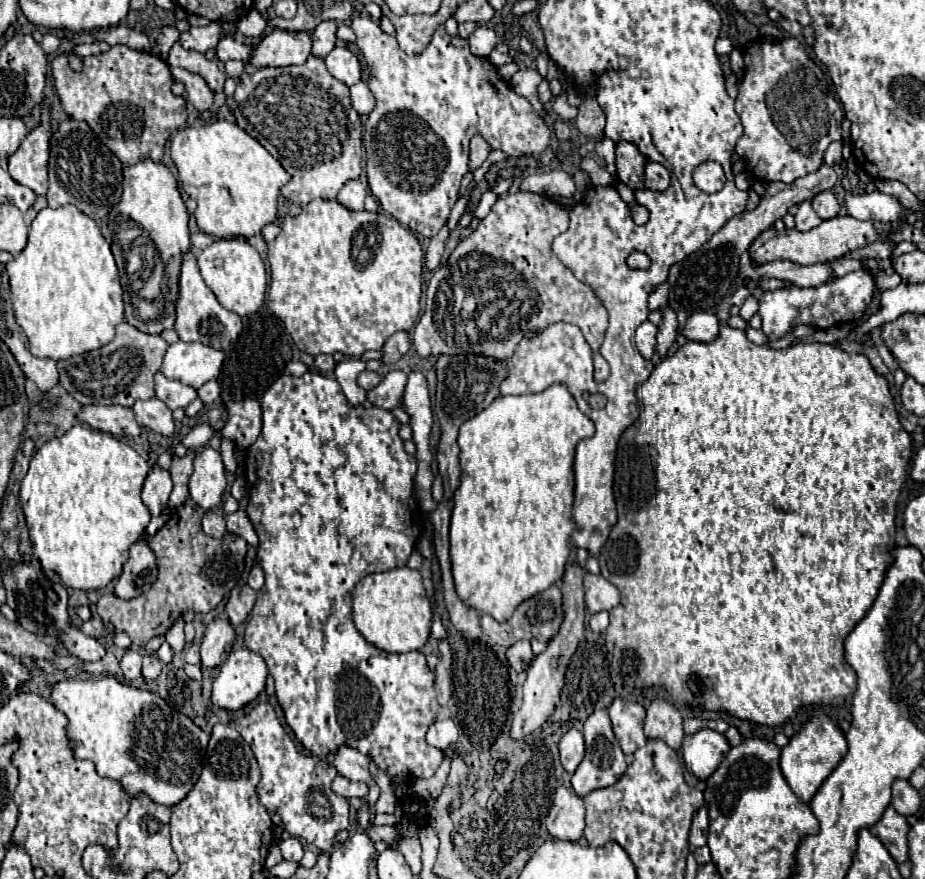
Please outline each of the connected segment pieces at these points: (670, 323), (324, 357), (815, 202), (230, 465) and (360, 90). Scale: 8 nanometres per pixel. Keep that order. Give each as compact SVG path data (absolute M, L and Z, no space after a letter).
M668 303L660 307L660 313L662 313L662 323L658 325L658 345L656 345L656 353L660 357L664 357L666 351L668 351L668 347L676 341L678 321L676 321L674 309Z
M320 354L314 359L314 367L320 371L320 373L330 373L334 367L336 367L336 361L332 359L330 354Z
M820 191L812 199L812 207L818 213L818 217L822 217L822 219L832 219L840 213L840 203L836 201L836 197L830 191Z
M222 439L222 459L224 459L224 467L230 473L236 473L236 461L234 461L234 443L228 439Z
M358 81L356 85L352 85L350 95L352 95L352 105L360 115L368 115L376 105L374 95L372 95L372 91L368 89L368 85L364 81Z

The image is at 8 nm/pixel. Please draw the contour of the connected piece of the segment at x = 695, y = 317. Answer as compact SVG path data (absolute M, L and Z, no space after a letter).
M692 313L682 327L682 335L690 341L712 341L718 335L718 319L714 313Z

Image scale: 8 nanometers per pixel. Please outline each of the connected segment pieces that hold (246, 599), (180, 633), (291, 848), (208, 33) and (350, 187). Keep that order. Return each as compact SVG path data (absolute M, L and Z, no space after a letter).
M238 585L232 589L230 599L226 603L226 615L232 627L238 627L240 623L246 621L248 613L252 611L256 603L256 593L248 585Z
M178 619L170 631L166 633L166 641L170 643L170 647L174 651L182 651L184 649L184 619Z
M288 837L286 841L280 843L280 849L282 849L282 857L286 861L294 861L294 863L300 863L302 855L304 855L304 849L302 849L302 843L294 837Z
M210 23L206 27L190 27L186 33L180 33L180 43L184 49L206 53L208 49L218 45L220 35L222 35L220 23Z
M348 181L338 193L338 203L350 211L362 211L364 197L366 197L366 187L360 181Z

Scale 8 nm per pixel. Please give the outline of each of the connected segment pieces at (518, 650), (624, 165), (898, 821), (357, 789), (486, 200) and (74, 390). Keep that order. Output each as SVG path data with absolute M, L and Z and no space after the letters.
M522 639L522 641L514 643L514 645L512 645L512 647L506 651L506 657L508 657L508 661L514 665L514 669L516 669L516 671L524 669L524 663L526 663L528 659L532 659L530 641Z
M626 141L616 145L616 175L632 191L646 189L644 165L646 165L646 159L638 153L636 145L630 145Z
M888 807L882 819L870 827L870 833L882 841L896 863L904 863L908 859L908 823L892 807Z
M338 775L338 777L334 779L332 789L334 789L338 795L346 797L346 799L350 799L350 797L364 797L364 795L368 795L368 791L370 791L370 787L368 787L366 783L350 781L350 779L342 777L342 775Z
M492 188L489 189L486 193L484 193L477 208L474 211L475 214L469 225L469 227L472 231L478 227L479 223L490 212L490 209L496 202L497 198L498 197L496 197L496 195L494 195L494 193L493 193Z
M120 323L116 327L116 337L108 345L104 345L96 351L88 351L84 355L74 355L66 361L56 361L56 369L60 375L58 385L62 385L66 389L66 393L70 393L82 405L100 403L100 405L122 405L122 407L130 409L138 399L146 401L146 399L154 397L154 373L162 365L164 351L166 351L164 347L168 347L168 345L160 335L148 335L148 333L138 331L130 323Z

